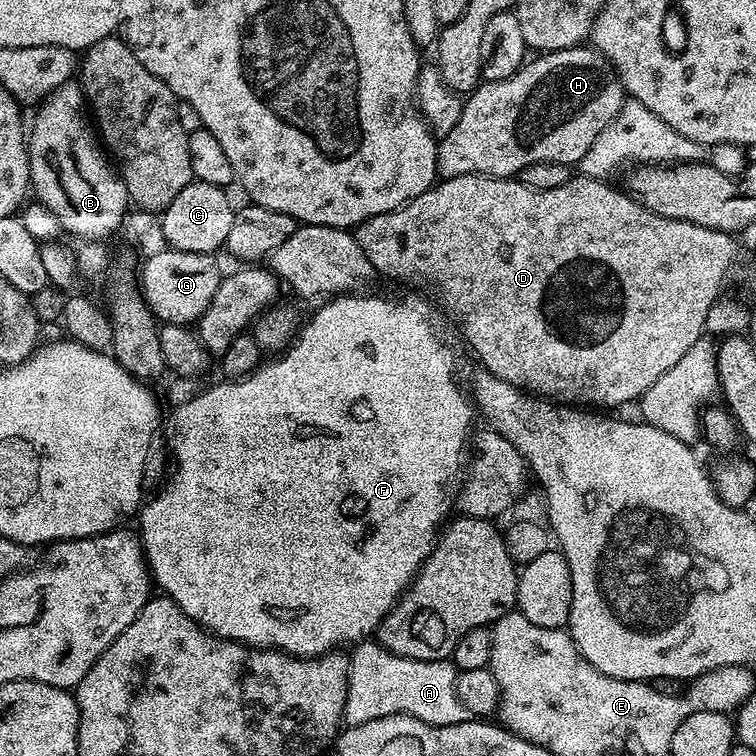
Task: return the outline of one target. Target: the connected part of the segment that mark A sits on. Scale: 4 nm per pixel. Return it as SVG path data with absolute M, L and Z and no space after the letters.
M361 642L351 649L348 661L348 689L343 723L351 726L374 722L387 716L413 716L430 726L454 726L469 719L458 702L458 669L451 659L419 660L394 654L379 642Z

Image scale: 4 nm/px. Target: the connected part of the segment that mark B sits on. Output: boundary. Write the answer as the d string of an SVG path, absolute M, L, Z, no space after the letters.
M76 82L62 84L43 98L39 105L41 108L36 112L36 121L30 124L30 131L26 136L30 162L30 188L34 196L36 192L35 199L46 205L54 214L54 218L58 218L60 227L65 233L73 232L76 236L88 236L84 238L104 238L100 236L121 231L124 218L130 211L130 201L126 186L120 179L117 169L110 163L89 117L86 112L84 117L84 112L80 109L82 106L85 107L85 104L84 90Z

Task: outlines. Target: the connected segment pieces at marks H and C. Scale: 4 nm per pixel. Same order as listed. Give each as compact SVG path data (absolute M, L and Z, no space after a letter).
M577 46L575 48L567 48L566 50L558 50L557 52L546 52L532 59L525 62L517 72L510 74L510 78L505 80L484 80L476 85L476 89L473 92L467 93L464 100L462 118L458 118L458 126L454 126L454 130L450 130L450 134L439 137L436 146L438 150L438 166L436 171L441 177L478 174L479 176L512 178L534 162L562 162L569 166L579 165L582 154L586 154L586 150L590 150L594 138L598 138L598 134L602 134L604 127L616 117L618 110L622 110L626 99L623 83L612 67L611 62L598 52L596 48L592 46Z
M193 179L191 184L186 185L166 206L159 217L159 235L164 236L164 244L174 250L183 252L207 252L216 254L227 245L230 234L230 222L234 211L234 204L228 201L229 193L218 186L210 186L206 182Z

